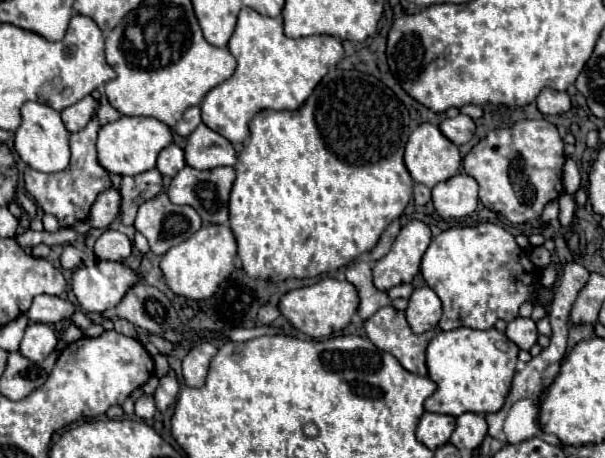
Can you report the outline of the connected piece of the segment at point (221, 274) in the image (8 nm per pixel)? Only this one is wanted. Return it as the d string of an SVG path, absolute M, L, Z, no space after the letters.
M206 224L198 232L194 232L188 240L170 248L164 254L160 268L162 268L164 278L166 278L166 282L174 294L186 296L192 300L206 300L232 274L236 252L238 252L236 250L236 238L228 226Z

